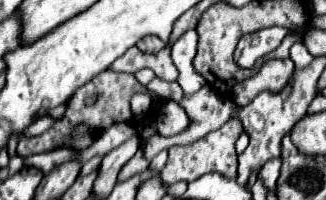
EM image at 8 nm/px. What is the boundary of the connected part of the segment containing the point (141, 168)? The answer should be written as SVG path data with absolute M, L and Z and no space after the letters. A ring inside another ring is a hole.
M139 150L139 152L123 166L123 170L121 170L119 176L117 176L117 182L125 182L125 180L129 180L129 178L135 176L135 174L145 172L147 168L149 168L149 162L143 158L143 152Z

